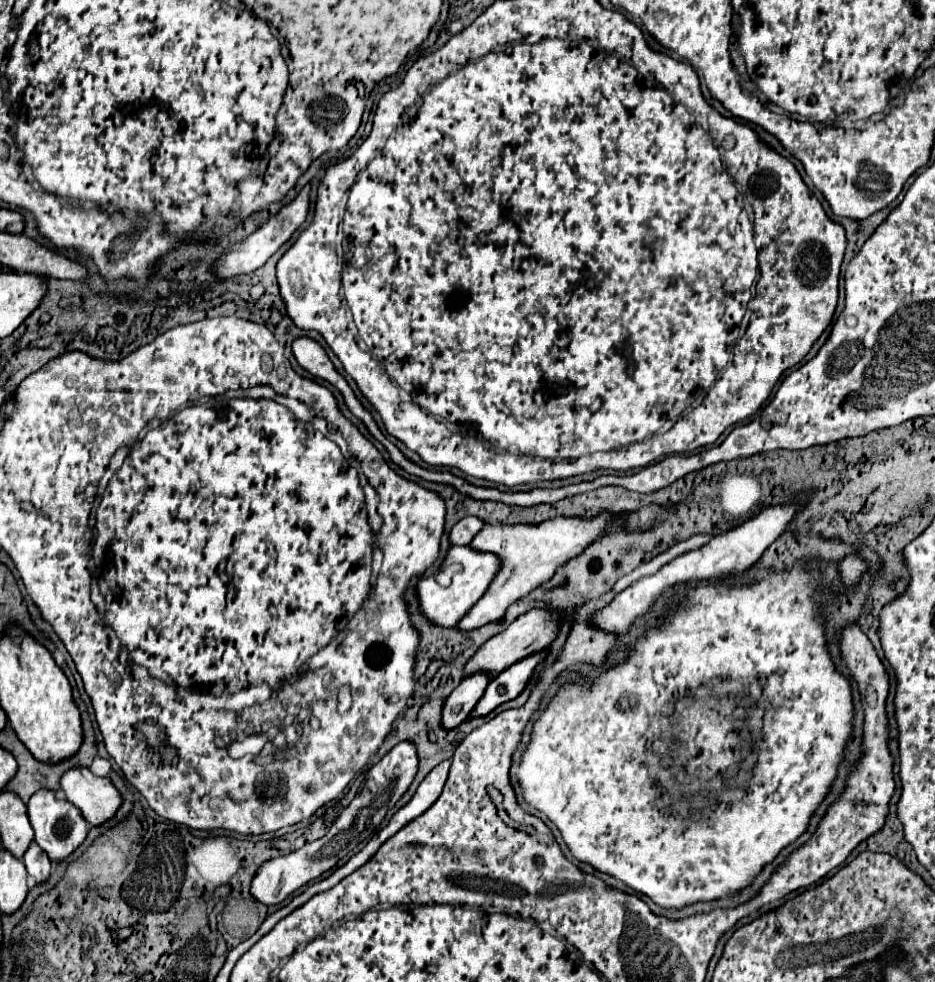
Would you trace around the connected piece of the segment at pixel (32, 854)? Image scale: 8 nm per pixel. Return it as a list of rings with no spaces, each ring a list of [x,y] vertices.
[[[36,840],[30,842],[30,846],[28,846],[26,854],[22,856],[22,860],[24,860],[24,866],[26,866],[26,870],[28,870],[28,874],[32,876],[34,882],[42,882],[42,880],[48,878],[48,874],[50,874],[50,858],[36,844]]]

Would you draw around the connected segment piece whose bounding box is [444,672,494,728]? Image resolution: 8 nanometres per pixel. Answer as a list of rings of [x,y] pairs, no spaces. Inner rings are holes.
[[[476,672],[464,678],[462,684],[448,696],[448,702],[444,704],[444,726],[452,728],[458,726],[464,718],[468,718],[492,678],[494,676],[488,672]]]

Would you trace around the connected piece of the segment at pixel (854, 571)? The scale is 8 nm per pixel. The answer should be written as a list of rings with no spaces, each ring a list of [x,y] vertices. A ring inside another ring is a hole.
[[[846,556],[846,560],[840,564],[840,572],[842,572],[842,580],[846,586],[854,586],[860,578],[860,574],[864,572],[866,564],[862,562],[860,556]]]

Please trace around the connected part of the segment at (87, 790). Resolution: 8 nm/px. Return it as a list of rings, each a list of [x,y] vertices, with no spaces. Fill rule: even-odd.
[[[76,766],[64,772],[60,778],[60,788],[64,796],[78,806],[82,816],[94,826],[112,818],[122,804],[122,798],[110,778],[96,776],[86,766]]]

